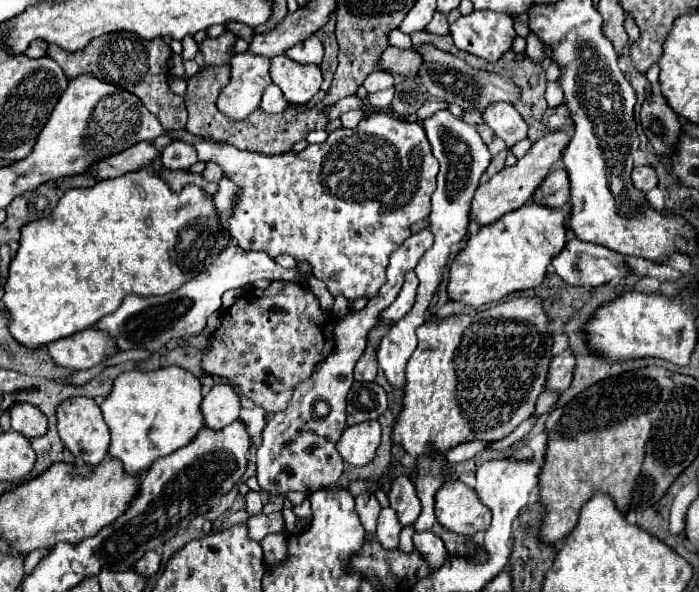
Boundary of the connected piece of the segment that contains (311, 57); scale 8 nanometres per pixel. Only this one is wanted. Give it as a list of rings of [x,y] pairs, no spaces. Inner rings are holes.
[[[308,37],[306,41],[290,47],[286,53],[286,57],[298,61],[298,63],[314,63],[314,65],[320,65],[322,63],[322,55],[324,55],[324,47],[322,43],[318,41],[318,37]]]

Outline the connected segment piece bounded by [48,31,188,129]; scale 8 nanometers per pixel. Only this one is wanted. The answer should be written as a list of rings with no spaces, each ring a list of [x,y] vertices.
[[[110,33],[94,39],[82,51],[66,51],[58,45],[48,45],[48,55],[64,69],[68,79],[74,79],[84,73],[92,73],[94,77],[120,85],[122,89],[138,95],[144,107],[160,121],[164,129],[184,129],[186,127],[186,105],[184,97],[170,91],[166,77],[168,77],[168,57],[170,47],[162,39],[142,39],[136,33]]]

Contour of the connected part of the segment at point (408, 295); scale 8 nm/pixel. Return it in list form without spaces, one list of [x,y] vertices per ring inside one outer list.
[[[412,271],[412,273],[406,275],[404,287],[402,287],[402,291],[398,293],[396,301],[394,301],[388,309],[382,311],[382,315],[380,315],[380,325],[402,319],[402,317],[412,309],[412,305],[414,305],[414,301],[416,301],[416,289],[418,289],[418,277],[416,277],[416,273]]]

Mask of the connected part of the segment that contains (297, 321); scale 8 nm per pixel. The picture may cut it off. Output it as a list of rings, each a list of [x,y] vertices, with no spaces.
[[[272,281],[266,289],[248,289],[230,309],[224,311],[222,325],[214,331],[214,335],[208,339],[210,345],[202,351],[202,369],[210,375],[226,379],[230,385],[238,387],[250,401],[264,407],[268,413],[284,411],[296,385],[306,381],[314,373],[314,367],[334,351],[336,323],[338,317],[324,311],[310,287],[306,285],[282,285],[282,281]]]

